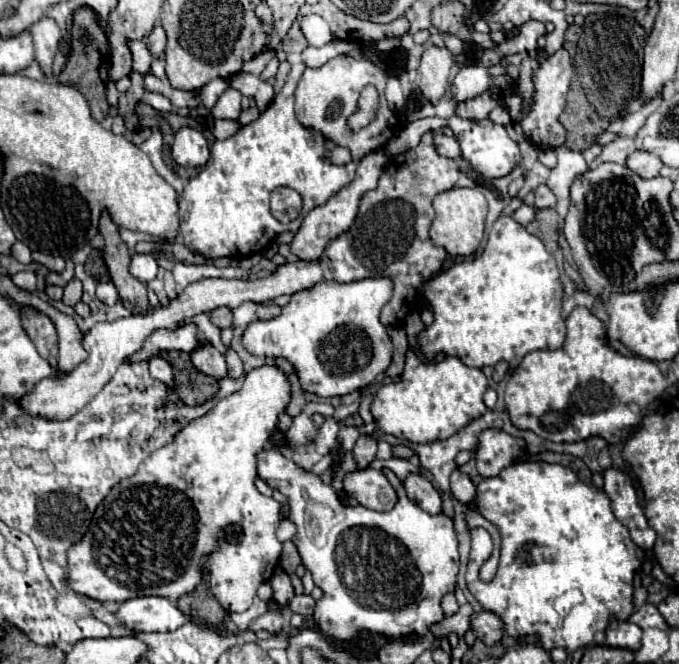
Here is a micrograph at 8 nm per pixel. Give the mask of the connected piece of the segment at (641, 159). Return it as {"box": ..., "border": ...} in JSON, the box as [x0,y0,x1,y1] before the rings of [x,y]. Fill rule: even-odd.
{"box":[626,150,662,178],"border":[[[636,150],[634,154],[628,156],[626,166],[642,178],[654,178],[654,176],[658,176],[658,172],[662,168],[662,162],[654,154],[648,154],[644,150]]]}

